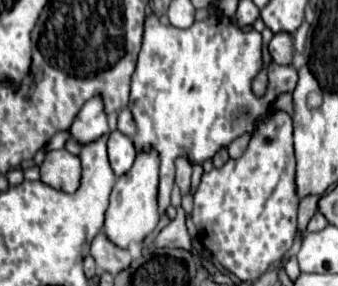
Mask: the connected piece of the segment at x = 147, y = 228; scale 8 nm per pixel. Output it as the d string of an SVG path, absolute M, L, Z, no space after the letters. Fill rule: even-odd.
M140 153L128 173L116 179L116 185L110 193L110 207L106 211L104 235L116 247L126 249L130 243L142 243L158 225L158 153Z

